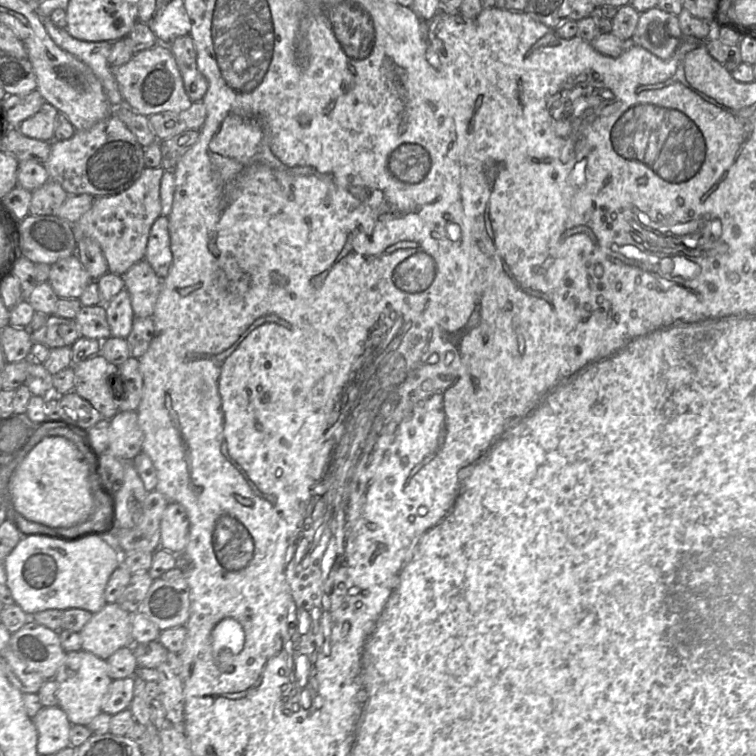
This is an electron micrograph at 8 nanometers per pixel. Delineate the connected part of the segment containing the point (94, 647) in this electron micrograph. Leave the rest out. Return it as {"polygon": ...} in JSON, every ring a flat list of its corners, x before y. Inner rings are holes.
{"polygon":[[106,603,79,632,82,650,107,660,117,650,132,646,131,614,118,603]]}

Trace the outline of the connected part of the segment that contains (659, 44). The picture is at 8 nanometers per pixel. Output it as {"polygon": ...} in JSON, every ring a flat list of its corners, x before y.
{"polygon":[[657,6,640,14,632,42,661,59,668,59,682,38,678,17]]}

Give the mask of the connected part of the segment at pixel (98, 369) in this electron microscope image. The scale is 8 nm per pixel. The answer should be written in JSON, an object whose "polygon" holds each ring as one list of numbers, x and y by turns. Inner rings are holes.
{"polygon":[[100,353,71,366,74,370,74,391,87,400,102,419,110,420,119,411,118,399,113,395,113,377,117,375,118,366,107,361]]}

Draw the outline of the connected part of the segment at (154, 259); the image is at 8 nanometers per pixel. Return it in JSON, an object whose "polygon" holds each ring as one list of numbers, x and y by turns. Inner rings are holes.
{"polygon":[[160,215,152,225,145,260,161,279,167,276,173,261,167,216]]}

